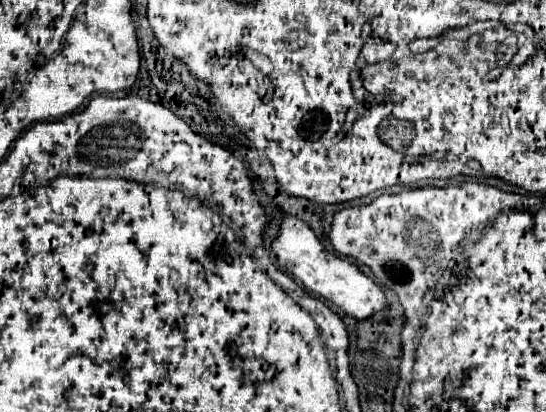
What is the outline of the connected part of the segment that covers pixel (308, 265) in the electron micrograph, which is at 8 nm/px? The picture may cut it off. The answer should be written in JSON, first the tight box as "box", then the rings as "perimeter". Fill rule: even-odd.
{"box":[272,215,388,319],"perimeter":[[[290,215],[284,217],[280,225],[280,233],[272,243],[272,251],[276,253],[280,269],[284,269],[288,275],[300,281],[310,293],[332,301],[336,307],[344,309],[348,315],[356,319],[372,317],[374,313],[382,311],[388,305],[384,291],[346,257],[338,257],[338,255],[334,257],[332,253],[328,253],[322,247],[320,239],[314,235],[314,231],[302,219]]]}

